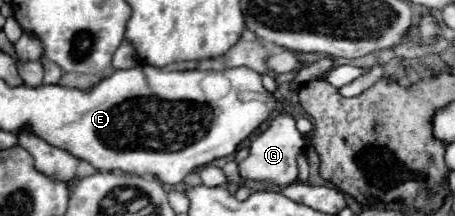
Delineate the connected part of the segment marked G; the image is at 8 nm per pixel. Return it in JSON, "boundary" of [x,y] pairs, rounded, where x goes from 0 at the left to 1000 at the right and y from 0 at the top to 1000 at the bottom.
{"boundary":[[[637,528],[607,537],[593,583],[554,648],[549,722],[527,750],[527,806],[541,833],[567,833],[598,861],[633,861],[655,833],[655,713],[668,694],[673,639],[651,602],[651,556]]]}

